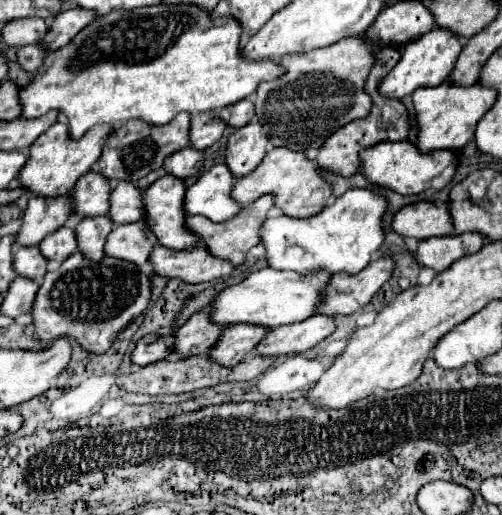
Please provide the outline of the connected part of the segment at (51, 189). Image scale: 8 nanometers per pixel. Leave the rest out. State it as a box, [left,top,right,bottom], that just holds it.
[20,121,114,197]

